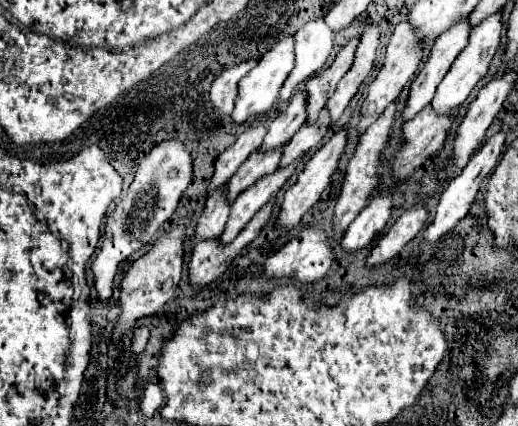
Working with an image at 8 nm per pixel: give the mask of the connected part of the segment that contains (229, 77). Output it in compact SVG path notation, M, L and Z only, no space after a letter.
M244 61L236 67L226 69L210 87L210 101L222 115L230 115L236 99L238 81L256 65L256 61Z

